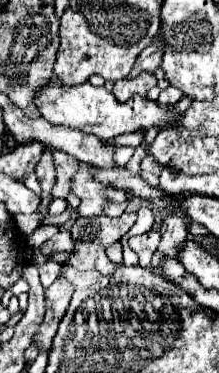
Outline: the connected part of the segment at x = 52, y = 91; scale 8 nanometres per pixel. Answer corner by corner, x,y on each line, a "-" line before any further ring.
89,81
81,83
81,85
73,85
73,87
65,87
59,83
47,85
47,89
43,91
43,97
39,99
39,111
53,125
67,125
67,127
79,129
83,133
93,133
95,137
99,137
103,141
113,139
123,133
149,131
151,127
169,129
169,127
181,125
181,121
183,121
183,115
177,115
173,111
173,105
161,107
157,101
145,99
141,95
133,95
129,101
121,103
105,87
93,87

